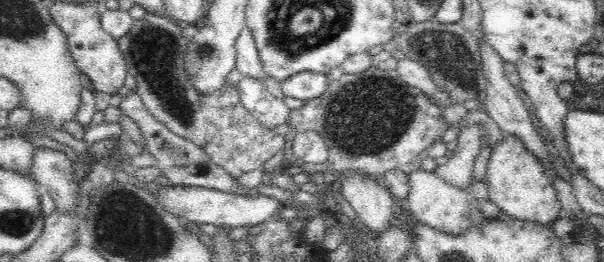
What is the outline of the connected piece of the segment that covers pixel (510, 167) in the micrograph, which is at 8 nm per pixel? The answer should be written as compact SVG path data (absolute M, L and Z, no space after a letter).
M505 135L491 149L484 179L489 199L498 205L505 219L512 217L522 221L550 224L559 217L560 202L556 198L552 174L540 164L536 156L532 156L532 152L526 150L518 137Z

